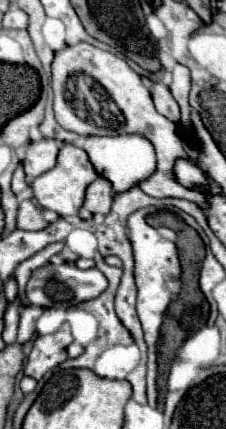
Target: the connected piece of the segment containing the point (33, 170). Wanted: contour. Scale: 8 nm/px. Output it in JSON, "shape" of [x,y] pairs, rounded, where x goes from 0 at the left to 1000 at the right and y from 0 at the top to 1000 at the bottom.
{"shape":[[[190,324],[164,333],[128,333],[93,357],[119,417],[137,422],[190,408],[208,394],[235,394],[261,347],[270,347],[270,329],[252,324]]]}

